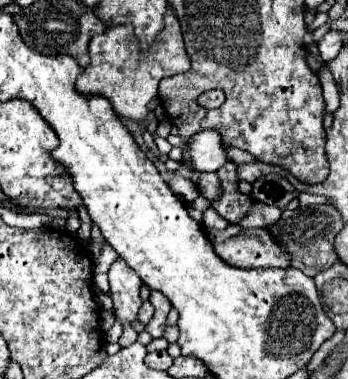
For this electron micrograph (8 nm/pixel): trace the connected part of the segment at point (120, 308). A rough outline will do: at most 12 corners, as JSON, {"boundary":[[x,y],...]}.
{"boundary":[[121,257],[109,267],[115,317],[125,325],[119,345],[137,341],[131,323],[143,281]]}

